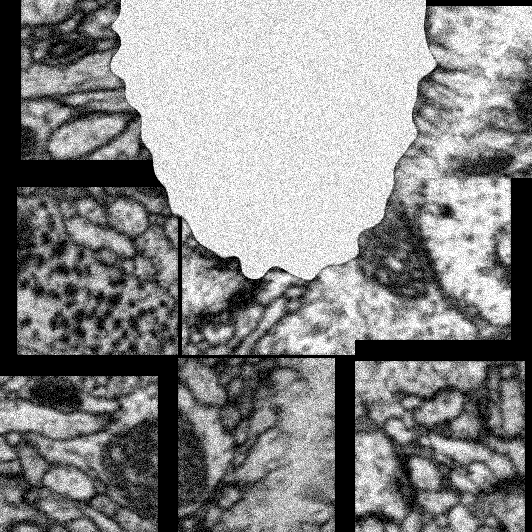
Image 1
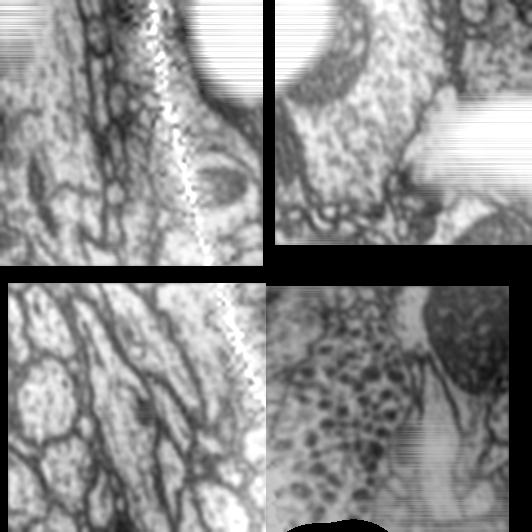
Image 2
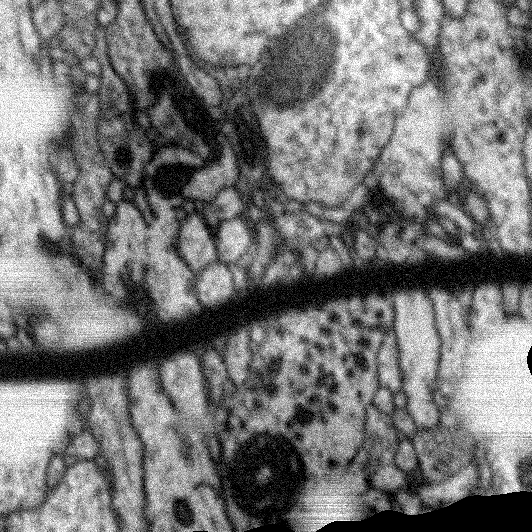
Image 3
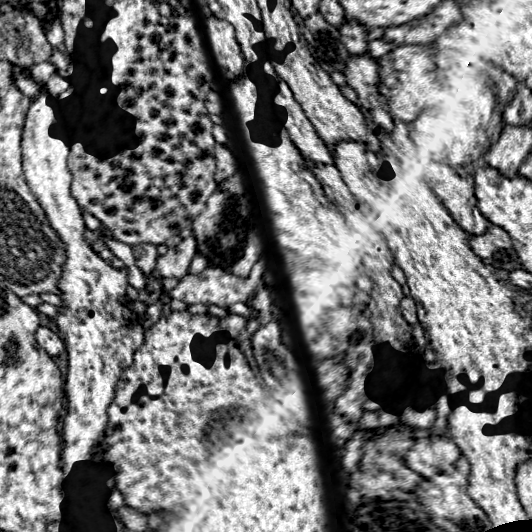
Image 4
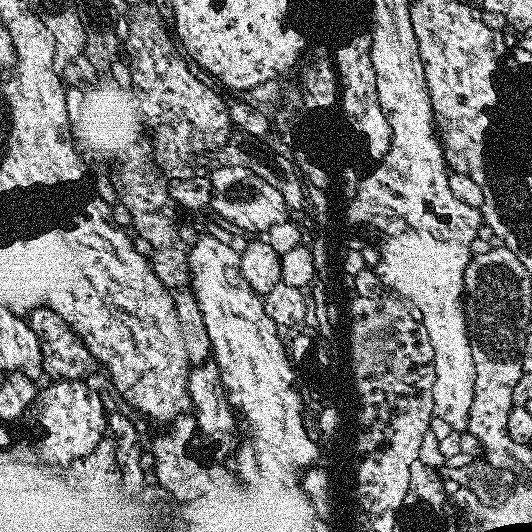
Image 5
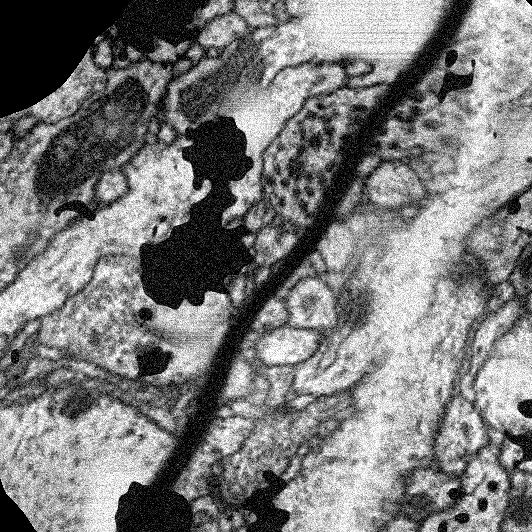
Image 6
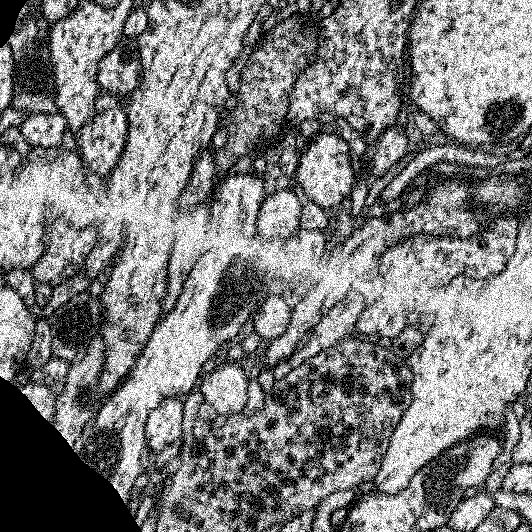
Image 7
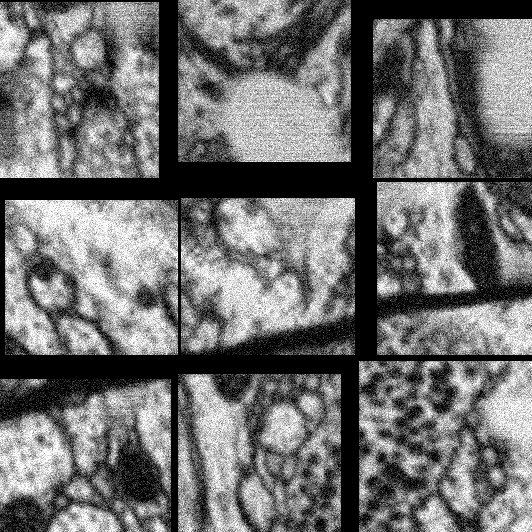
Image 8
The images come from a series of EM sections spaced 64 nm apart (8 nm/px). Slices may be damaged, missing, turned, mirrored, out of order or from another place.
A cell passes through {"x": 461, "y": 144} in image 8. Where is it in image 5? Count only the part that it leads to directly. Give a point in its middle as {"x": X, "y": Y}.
{"x": 467, "y": 192}

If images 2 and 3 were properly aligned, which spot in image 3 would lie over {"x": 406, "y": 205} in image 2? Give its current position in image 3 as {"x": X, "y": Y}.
{"x": 374, "y": 217}

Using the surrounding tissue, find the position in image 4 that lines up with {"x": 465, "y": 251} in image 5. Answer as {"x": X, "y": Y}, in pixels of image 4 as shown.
{"x": 56, "y": 290}

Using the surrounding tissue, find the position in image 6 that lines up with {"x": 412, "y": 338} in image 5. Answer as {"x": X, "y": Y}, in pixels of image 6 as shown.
{"x": 288, "y": 145}

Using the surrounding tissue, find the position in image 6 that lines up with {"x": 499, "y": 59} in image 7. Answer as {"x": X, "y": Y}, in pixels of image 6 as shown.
{"x": 55, "y": 470}

